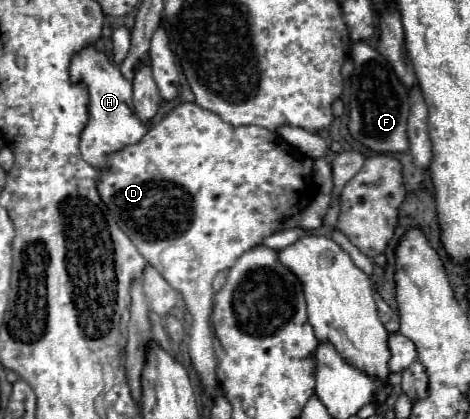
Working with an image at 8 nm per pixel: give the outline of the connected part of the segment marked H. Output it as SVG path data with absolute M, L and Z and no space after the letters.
M87 45L83 53L75 53L75 57L71 59L71 81L83 81L89 89L89 121L81 133L79 149L89 165L101 169L107 165L105 159L107 153L137 143L147 133L147 127L143 127L143 123L131 111L133 109L131 81L123 77L119 67L111 61L109 53L99 51L93 45Z

